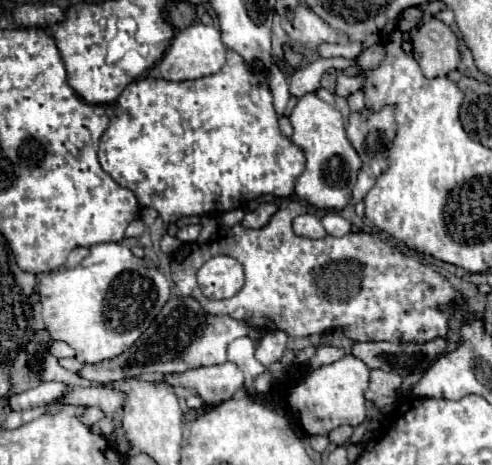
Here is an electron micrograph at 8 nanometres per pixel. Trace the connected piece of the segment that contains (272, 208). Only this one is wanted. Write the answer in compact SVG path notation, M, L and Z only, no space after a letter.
M269 202L267 204L261 204L255 212L247 212L241 224L245 228L263 228L275 212L277 212L277 206L275 204L269 204Z

